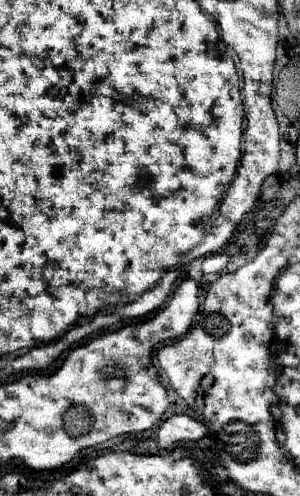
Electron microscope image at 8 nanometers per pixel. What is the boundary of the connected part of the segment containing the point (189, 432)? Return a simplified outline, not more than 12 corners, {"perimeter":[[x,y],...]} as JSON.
{"perimeter":[[174,415],[158,429],[160,449],[178,441],[198,441],[206,427],[188,417]]}

